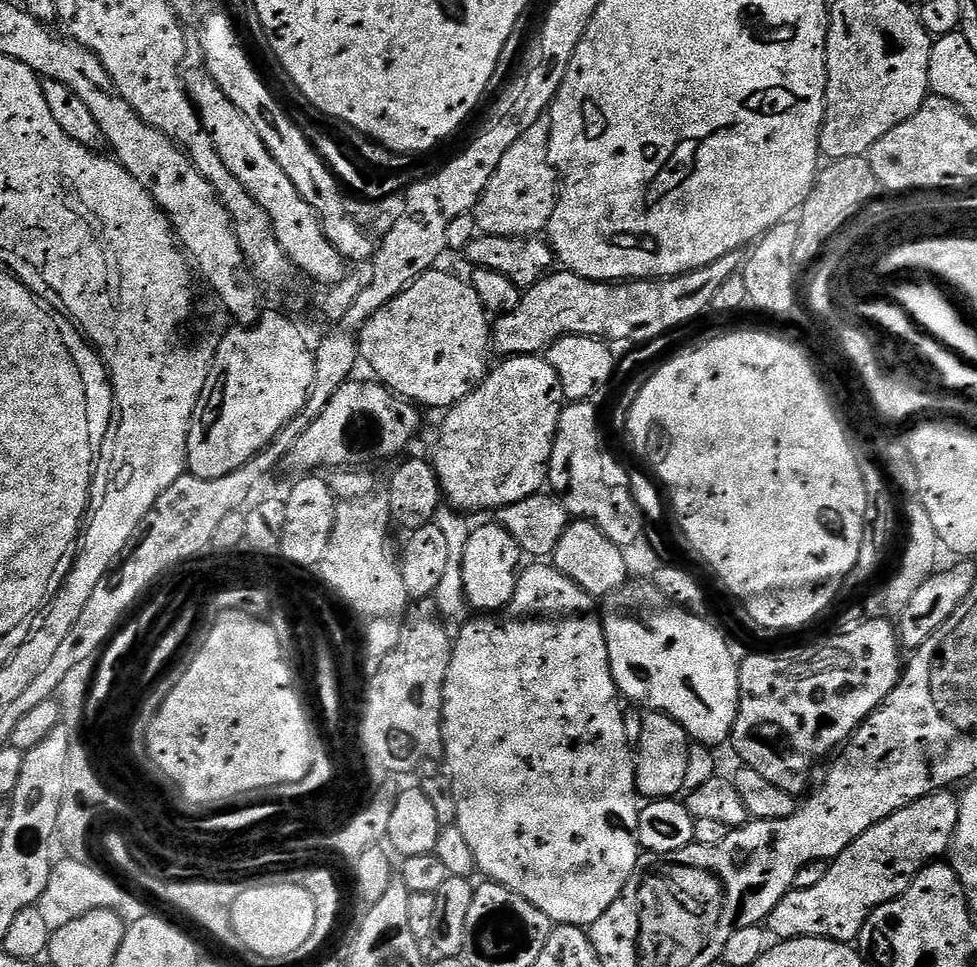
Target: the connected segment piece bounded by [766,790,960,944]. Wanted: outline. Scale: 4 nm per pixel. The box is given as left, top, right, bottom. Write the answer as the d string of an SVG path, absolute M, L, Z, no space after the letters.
M952 790L931 792L882 818L831 861L825 876L809 888L793 887L768 915L766 928L777 941L826 938L840 944L859 941L862 926L886 902L903 896L927 864L939 861L956 837L960 800Z

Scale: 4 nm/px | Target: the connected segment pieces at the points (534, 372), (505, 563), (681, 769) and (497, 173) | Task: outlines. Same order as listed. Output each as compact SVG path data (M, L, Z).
M540 354L535 356L509 356L501 359L499 363L500 365L497 368L495 365L488 375L485 376L484 381L472 393L466 398L462 398L462 402L458 402L443 413L444 425L440 428L440 445L436 448L436 460L434 459L436 477L440 480L440 490L443 499L453 508L464 514L488 511L491 513L493 510L510 506L514 502L522 502L522 498L530 498L537 495L543 489L540 487L545 487L548 484L548 463L552 457L552 447L556 441L556 431L558 430L558 422L560 421L560 409L565 403L562 386L558 382L558 374L554 374L554 366L550 366L548 359Z
M489 522L481 528L473 527L462 564L465 594L470 608L480 614L496 614L499 608L500 611L507 609L514 598L516 577L522 568L520 560L522 553L518 542L514 542L514 538L510 538L508 531L500 524Z
M649 711L640 724L640 737L634 740L636 791L645 801L679 797L685 791L686 758L690 737L679 722L665 712Z
M548 118L534 122L534 126L506 150L502 162L498 162L498 170L494 170L474 209L477 229L483 235L534 236L547 229L558 195L556 167L550 162L551 125Z

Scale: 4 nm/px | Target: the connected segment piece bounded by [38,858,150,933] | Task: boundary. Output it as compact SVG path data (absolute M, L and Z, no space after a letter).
M61 859L53 867L48 876L48 885L40 898L38 907L42 910L42 918L46 926L50 926L52 933L62 930L82 914L90 914L90 910L102 910L110 908L121 916L125 922L141 920L149 915L150 908L147 908L136 896L131 896L126 889L120 888L120 884L112 876L107 876L100 868L95 868L92 862L84 863L71 859Z

